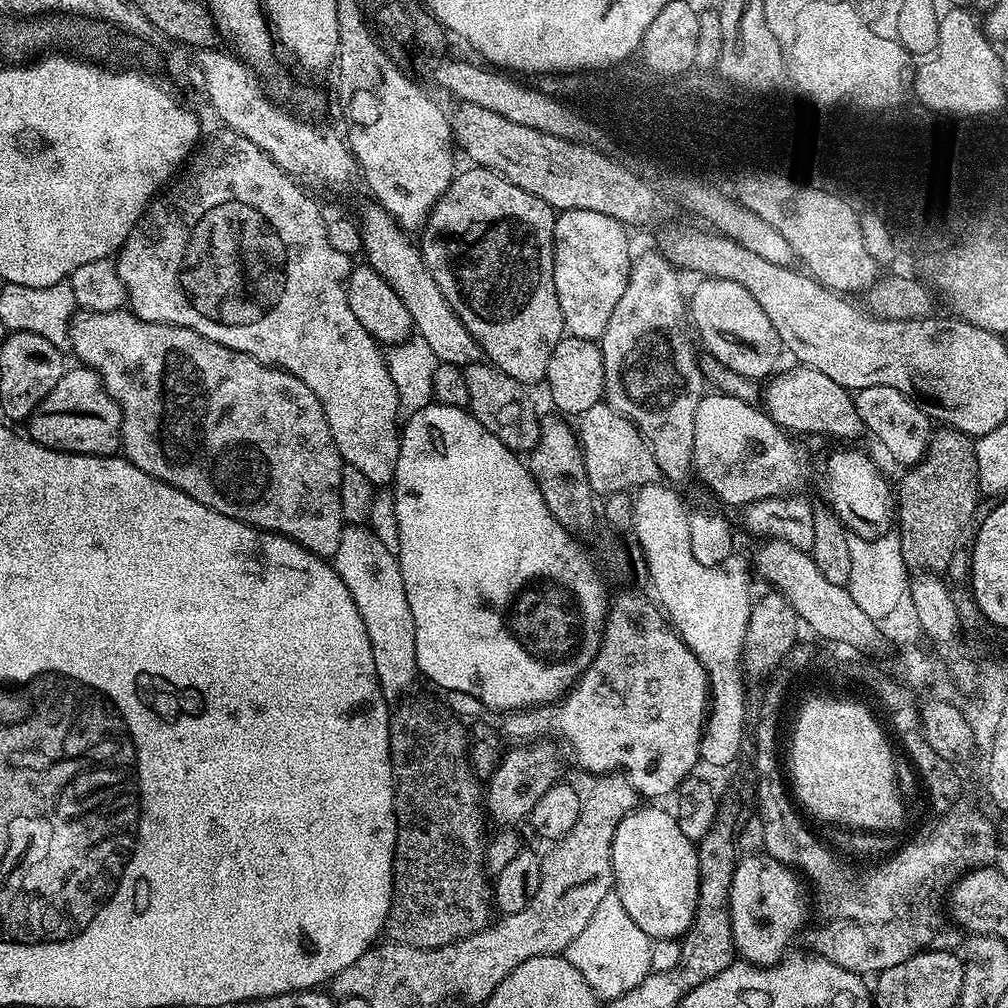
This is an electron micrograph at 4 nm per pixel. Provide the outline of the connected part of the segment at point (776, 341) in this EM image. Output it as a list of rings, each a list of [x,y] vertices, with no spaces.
[[[713,276],[699,282],[701,284],[690,292],[690,320],[702,348],[704,343],[703,351],[722,362],[722,366],[751,380],[760,382],[771,377],[777,371],[782,345],[778,330],[774,330],[770,318],[766,318],[766,310],[762,310],[750,290],[738,282]]]

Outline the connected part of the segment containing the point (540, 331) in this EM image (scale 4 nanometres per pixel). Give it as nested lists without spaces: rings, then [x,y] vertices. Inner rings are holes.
[[[468,166],[465,172],[455,173],[418,236],[420,253],[434,282],[438,282],[438,290],[442,290],[454,314],[480,344],[487,363],[525,386],[533,386],[539,380],[541,383],[547,377],[550,354],[566,335],[554,286],[552,243],[556,218],[557,213],[549,204],[534,194],[526,194],[522,186],[514,186],[514,182],[488,168]]]

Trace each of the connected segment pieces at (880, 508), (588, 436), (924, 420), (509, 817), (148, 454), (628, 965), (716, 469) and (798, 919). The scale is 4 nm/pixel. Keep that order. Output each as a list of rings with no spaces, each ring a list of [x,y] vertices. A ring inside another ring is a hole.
[[[844,446],[841,452],[836,452],[829,462],[828,477],[824,480],[824,496],[823,503],[829,505],[832,513],[838,517],[848,529],[853,537],[861,540],[877,540],[879,536],[885,535],[889,531],[888,528],[894,524],[894,488],[888,485],[888,480],[882,473],[876,469],[876,464],[864,452],[852,448],[856,446]]]
[[[607,402],[590,406],[590,410],[586,410],[583,416],[579,417],[578,435],[580,448],[584,451],[586,478],[590,482],[592,491],[601,497],[607,498],[613,492],[638,490],[643,484],[654,484],[661,479],[662,475],[658,462],[655,461],[655,456],[648,441],[640,435],[639,430],[632,424],[631,420],[616,412]]]
[[[866,386],[855,393],[854,399],[858,418],[862,418],[869,437],[872,435],[903,466],[920,463],[934,435],[934,424],[913,400],[894,390],[894,386]]]
[[[532,742],[527,746],[516,746],[513,750],[505,751],[500,765],[494,770],[494,774],[487,777],[486,787],[482,792],[482,799],[487,815],[498,826],[516,826],[519,820],[527,821],[542,798],[546,790],[550,790],[553,784],[561,779],[560,764],[556,761],[555,743]]]
[[[130,310],[118,312],[81,311],[72,321],[72,329],[68,338],[70,352],[80,359],[77,361],[83,367],[93,368],[100,375],[106,390],[120,408],[124,419],[124,425],[120,431],[122,452],[128,461],[134,466],[138,466],[138,470],[146,470],[146,474],[190,494],[190,498],[202,502],[202,506],[210,506],[210,510],[218,510],[218,514],[226,514],[230,518],[242,521],[243,524],[249,524],[251,528],[260,528],[264,532],[277,532],[279,536],[285,536],[298,542],[316,556],[335,557],[338,542],[342,542],[342,530],[346,526],[340,501],[342,461],[340,450],[336,447],[334,438],[330,434],[330,426],[326,422],[322,402],[314,394],[314,390],[310,390],[310,386],[306,386],[306,382],[294,378],[294,374],[283,372],[280,368],[263,364],[261,360],[255,360],[252,356],[247,356],[245,352],[235,352],[210,338],[202,338],[202,334],[198,334],[194,330],[186,330],[182,326],[173,324],[146,322],[135,316]]]
[[[614,894],[602,898],[598,902],[598,910],[594,910],[594,918],[570,942],[566,950],[566,959],[582,978],[591,986],[601,1001],[607,1002],[634,990],[652,972],[650,954],[652,940],[634,923],[634,918],[626,914],[626,906]]]
[[[709,391],[701,398],[694,419],[694,444],[692,468],[695,475],[704,479],[704,484],[724,504],[747,506],[771,496],[786,496],[799,493],[808,476],[808,464],[795,444],[793,437],[769,417],[763,407],[742,402],[742,398],[727,396],[725,392]]]
[[[759,855],[748,856],[745,860],[743,857],[730,882],[728,909],[732,919],[732,941],[741,961],[757,966],[775,966],[785,959],[787,948],[799,934],[800,927],[802,932],[809,923],[810,904],[808,908],[808,896],[800,885],[801,877],[789,865],[775,856]]]

